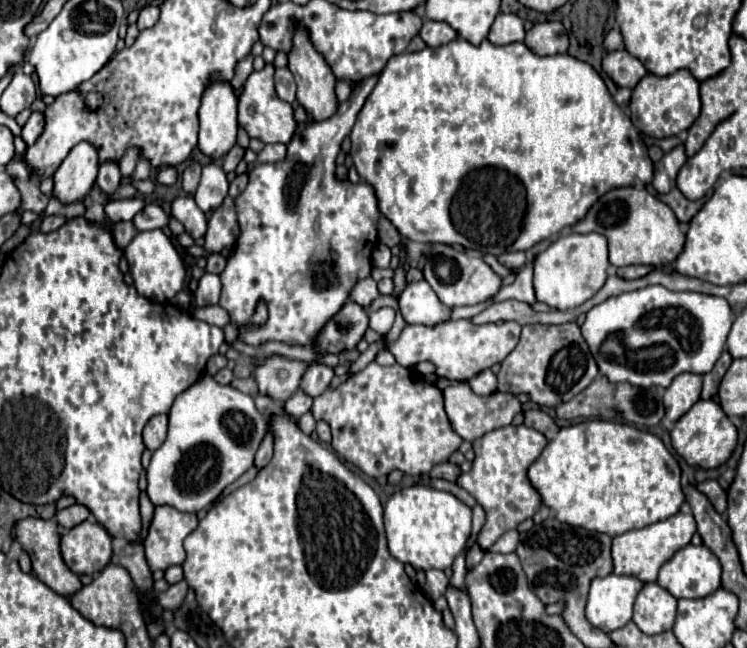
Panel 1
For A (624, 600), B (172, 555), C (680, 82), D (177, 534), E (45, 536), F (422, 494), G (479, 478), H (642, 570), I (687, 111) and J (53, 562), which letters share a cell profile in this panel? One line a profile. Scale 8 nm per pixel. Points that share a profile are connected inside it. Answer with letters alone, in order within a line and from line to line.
A
B D
C I
E J
F
G
H

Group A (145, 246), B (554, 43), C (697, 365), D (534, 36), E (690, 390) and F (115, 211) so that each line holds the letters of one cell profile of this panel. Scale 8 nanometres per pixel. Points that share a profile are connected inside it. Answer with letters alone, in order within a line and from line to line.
A
B D
C
E
F

